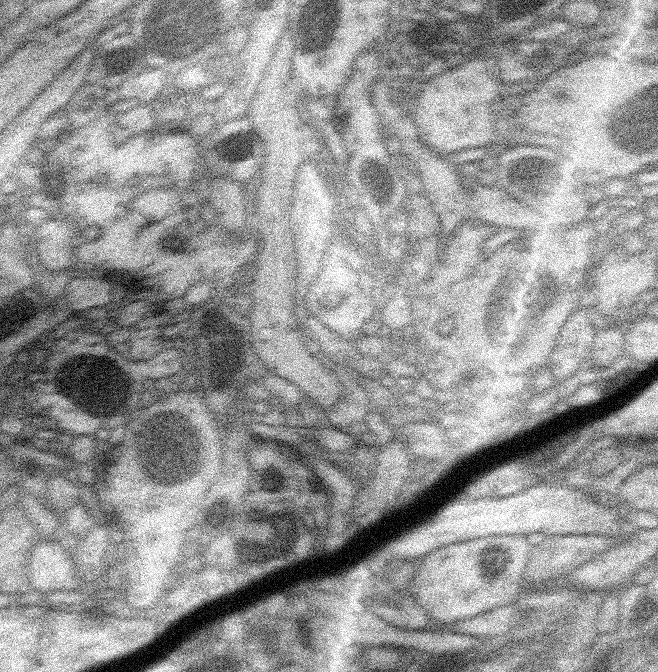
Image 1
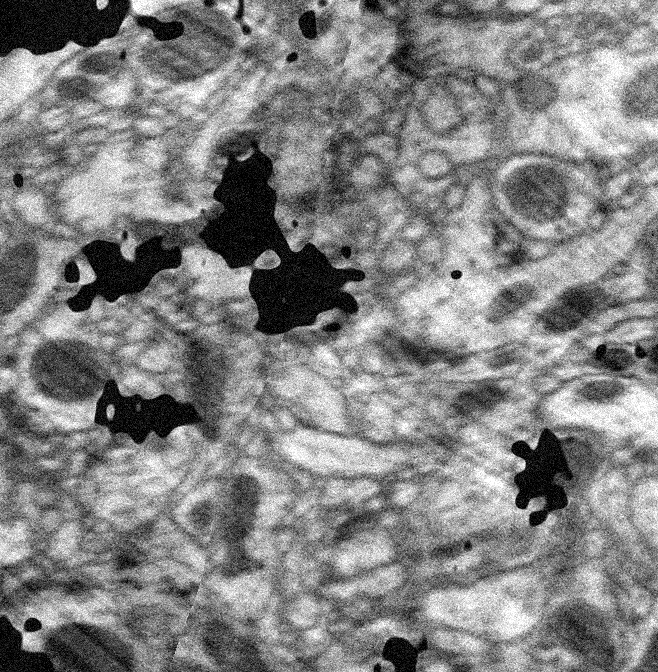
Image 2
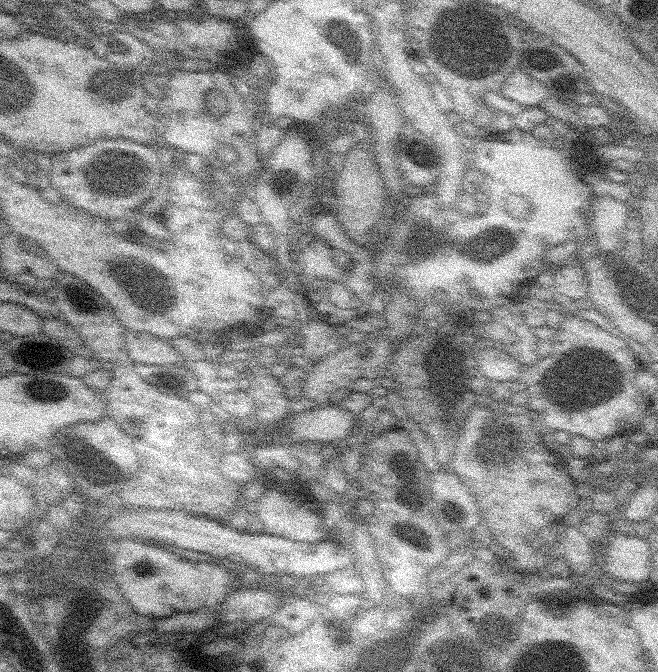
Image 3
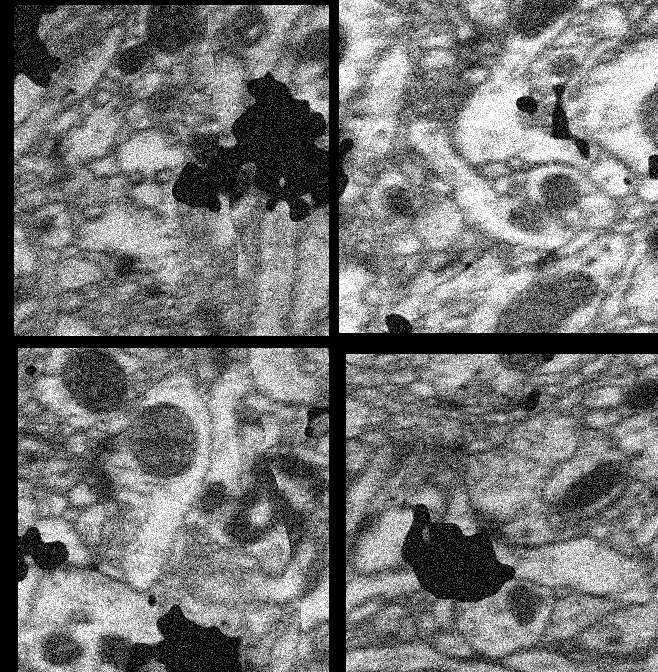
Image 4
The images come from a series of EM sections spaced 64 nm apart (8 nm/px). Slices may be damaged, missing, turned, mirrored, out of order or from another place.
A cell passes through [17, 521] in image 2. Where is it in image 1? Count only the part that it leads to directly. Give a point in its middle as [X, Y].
[49, 568]

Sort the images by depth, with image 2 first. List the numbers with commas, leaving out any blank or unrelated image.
2, 3, 1, 4

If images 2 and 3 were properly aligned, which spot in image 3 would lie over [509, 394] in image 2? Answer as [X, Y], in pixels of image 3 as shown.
[140, 383]

